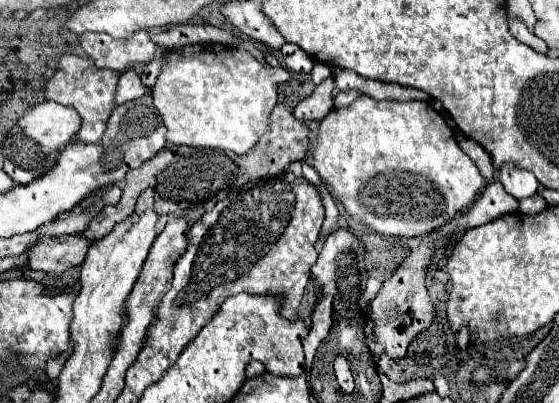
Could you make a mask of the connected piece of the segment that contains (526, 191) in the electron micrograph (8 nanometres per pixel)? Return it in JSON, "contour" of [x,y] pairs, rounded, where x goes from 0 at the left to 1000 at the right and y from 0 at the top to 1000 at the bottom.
{"contour":[[[902,404],[902,414],[894,414],[894,454],[902,459],[902,469],[923,489],[927,499],[937,489],[948,489],[962,474],[962,444],[937,419],[927,419],[919,404]]]}

